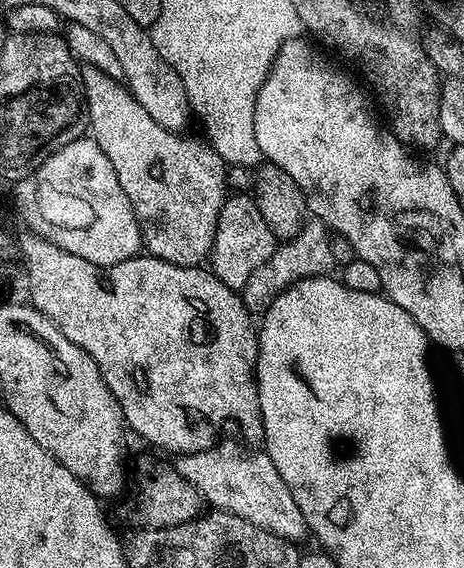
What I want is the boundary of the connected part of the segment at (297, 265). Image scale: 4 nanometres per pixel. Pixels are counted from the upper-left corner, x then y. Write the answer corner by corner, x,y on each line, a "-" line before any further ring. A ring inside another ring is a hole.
310,217
303,222
296,237
279,242
272,257
268,257
268,261
252,269
252,277
248,277
248,281
242,287
240,294
246,310
251,313
264,313
272,305
272,301
276,301
278,294
298,280
313,279
316,275
329,276
333,272
330,270
335,270
336,267
332,249
328,246
331,234
325,221

